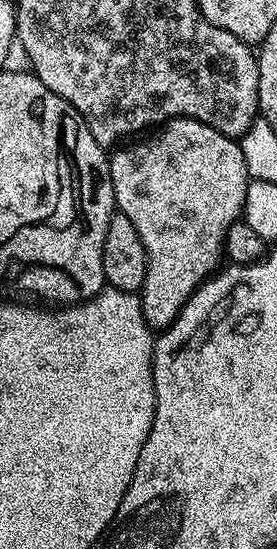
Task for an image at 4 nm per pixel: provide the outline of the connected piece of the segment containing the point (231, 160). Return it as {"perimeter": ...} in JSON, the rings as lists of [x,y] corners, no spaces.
{"perimeter":[[[187,116],[169,120],[158,130],[131,143],[116,147],[109,156],[115,207],[133,222],[133,226],[137,226],[137,234],[141,234],[141,242],[145,242],[147,274],[141,289],[143,316],[153,330],[162,330],[175,321],[185,302],[189,302],[189,298],[220,267],[225,256],[223,239],[229,226],[243,215],[249,183],[247,163],[238,139]]]}

